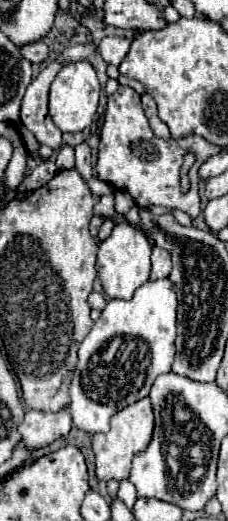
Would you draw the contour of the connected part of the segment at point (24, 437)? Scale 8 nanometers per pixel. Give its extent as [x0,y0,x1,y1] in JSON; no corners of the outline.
[19,410,71,450]

